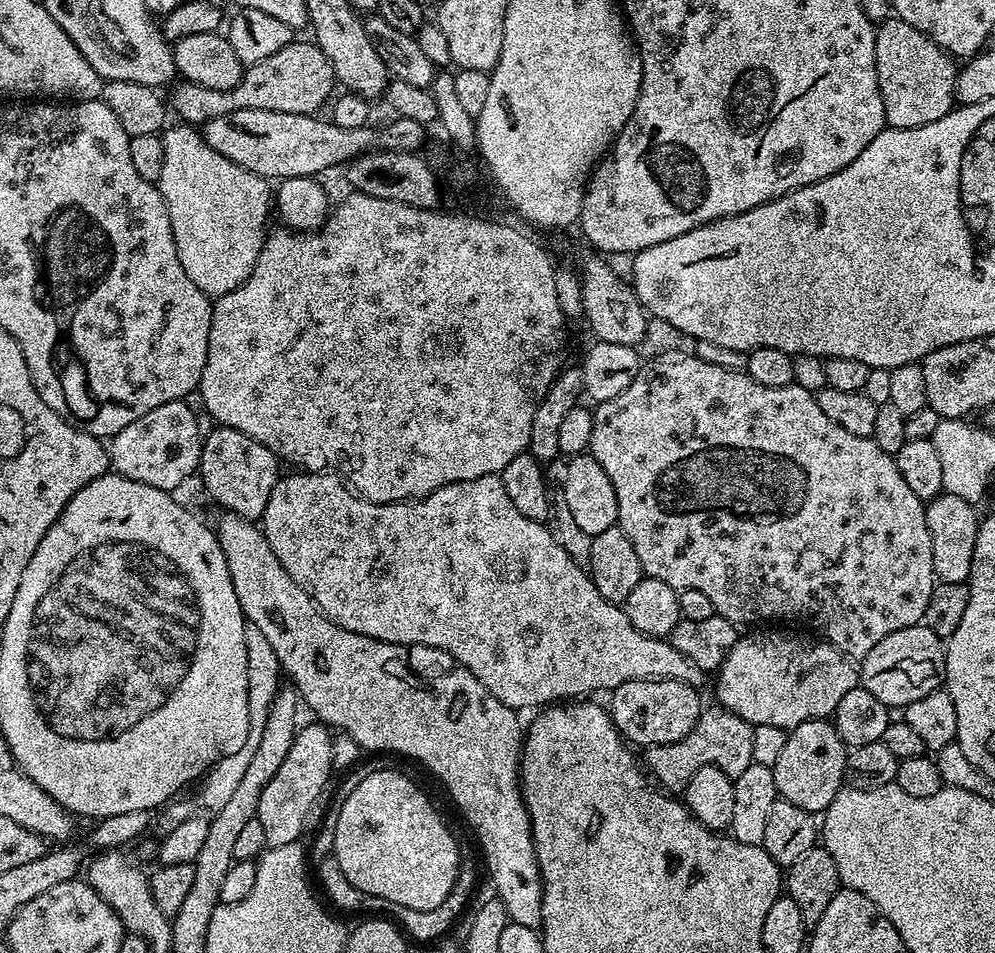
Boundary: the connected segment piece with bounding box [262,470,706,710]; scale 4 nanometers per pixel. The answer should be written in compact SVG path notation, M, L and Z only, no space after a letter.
M293 471L293 476L281 475L277 479L274 490L270 494L270 502L266 502L266 510L262 517L262 527L266 542L270 542L270 550L274 550L274 558L282 562L286 574L310 594L310 598L320 607L324 615L332 619L338 626L350 630L354 634L362 634L366 638L374 638L391 644L413 646L421 644L424 648L437 648L456 659L455 663L464 668L498 702L506 706L523 710L523 708L539 709L541 706L552 706L557 702L568 702L573 698L588 698L591 692L604 692L617 688L622 682L631 680L677 680L683 684L691 684L693 688L703 689L706 673L690 658L678 654L667 639L659 636L642 634L630 622L623 607L612 604L594 586L592 577L583 567L576 565L576 560L552 537L547 523L526 518L526 514L518 514L518 506L510 502L506 494L506 486L502 486L499 475L470 478L466 482L454 482L450 486L442 486L434 490L434 494L423 496L420 500L406 500L398 504L376 504L373 500L361 498L339 475L331 471L309 472Z

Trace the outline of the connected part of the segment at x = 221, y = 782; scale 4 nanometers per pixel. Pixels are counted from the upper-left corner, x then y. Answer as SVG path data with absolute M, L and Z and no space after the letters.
M245 623L244 629L246 630L246 658L248 659L246 682L248 683L250 726L246 734L246 742L242 742L242 750L234 750L234 754L217 760L203 777L204 789L200 792L200 800L204 804L212 804L211 806L226 803L230 794L234 794L238 782L242 782L242 774L246 774L246 766L250 766L250 758L254 758L254 750L258 750L258 742L262 738L262 728L266 726L268 707L272 705L272 699L276 697L276 689L282 684L282 669L278 662L278 654L274 654L270 641L262 635L262 630L258 630L252 624Z

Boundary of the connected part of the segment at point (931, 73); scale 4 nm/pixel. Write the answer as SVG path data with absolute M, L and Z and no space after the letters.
M889 18L877 27L876 73L887 127L926 126L951 112L957 103L957 71L957 61L929 36L922 34L922 30L914 30L910 22Z

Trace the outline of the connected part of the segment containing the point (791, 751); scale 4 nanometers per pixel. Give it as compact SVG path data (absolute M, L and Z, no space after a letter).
M831 719L807 720L788 732L786 746L778 762L774 762L772 773L779 799L794 802L802 810L823 814L834 802L834 798L845 787L844 771L849 749L845 748Z

